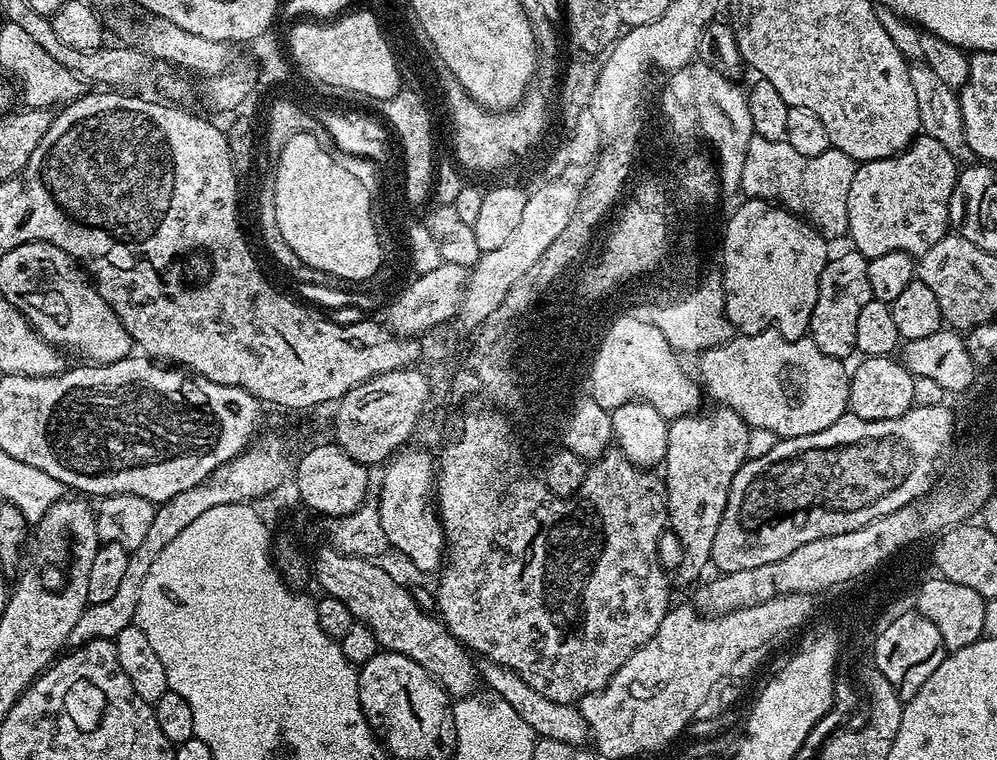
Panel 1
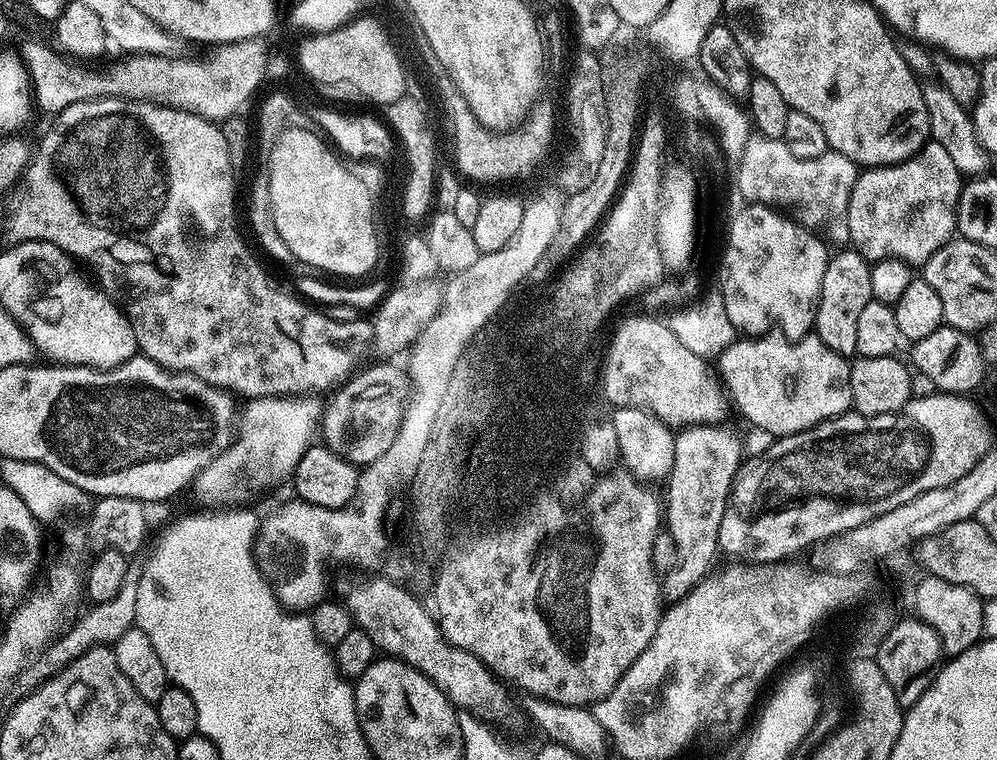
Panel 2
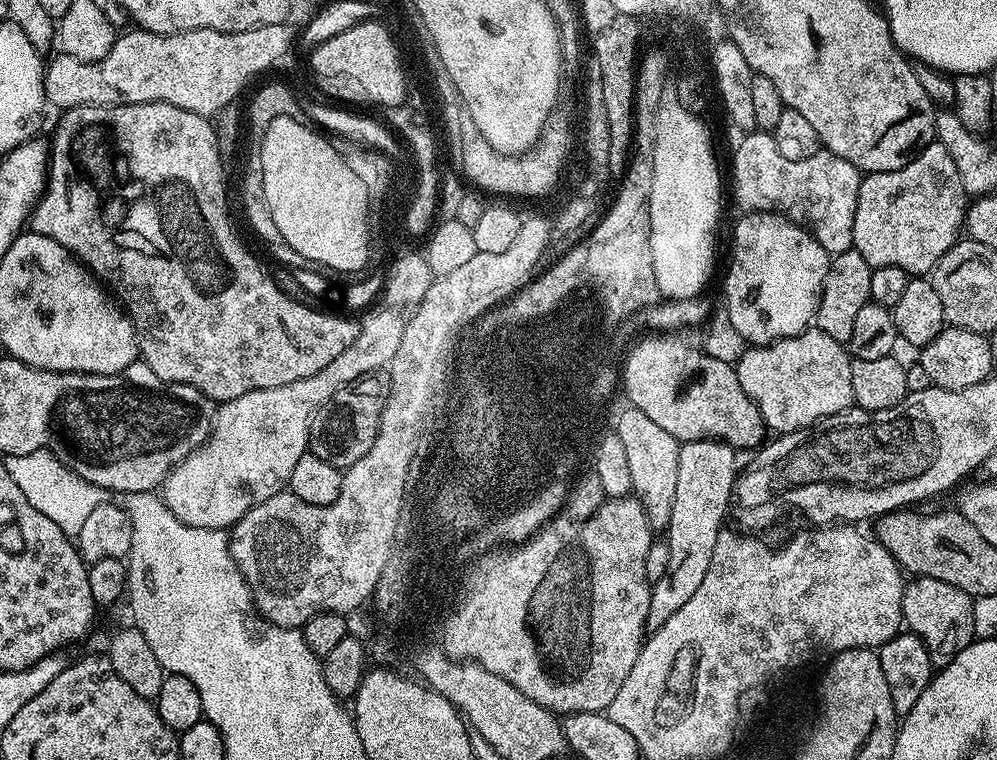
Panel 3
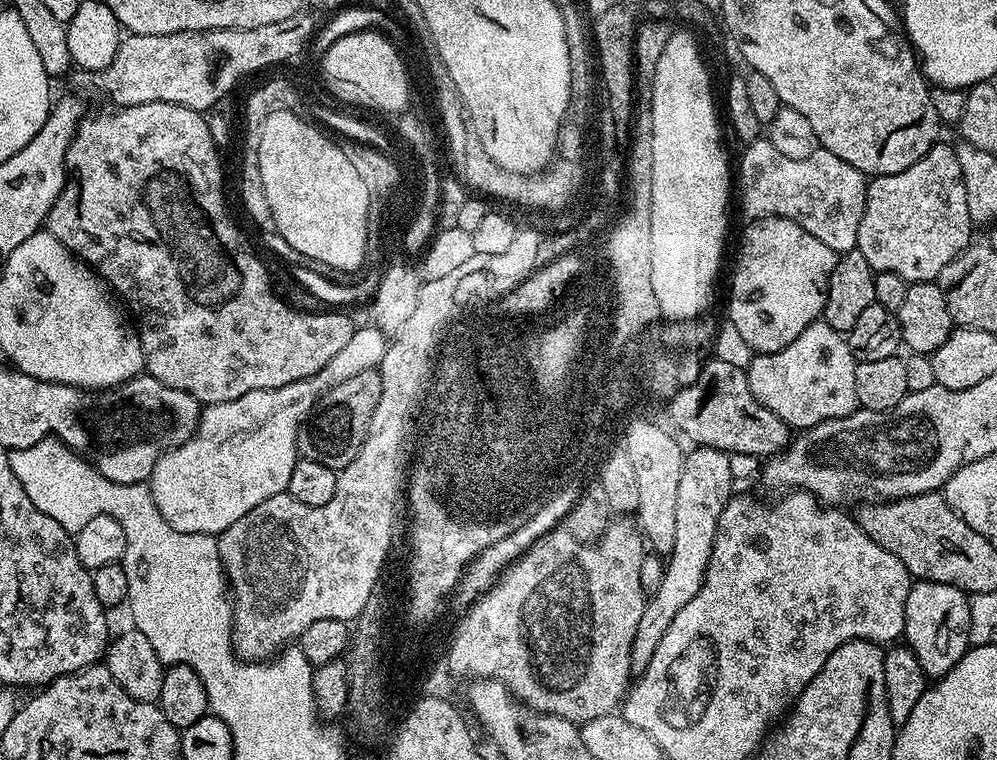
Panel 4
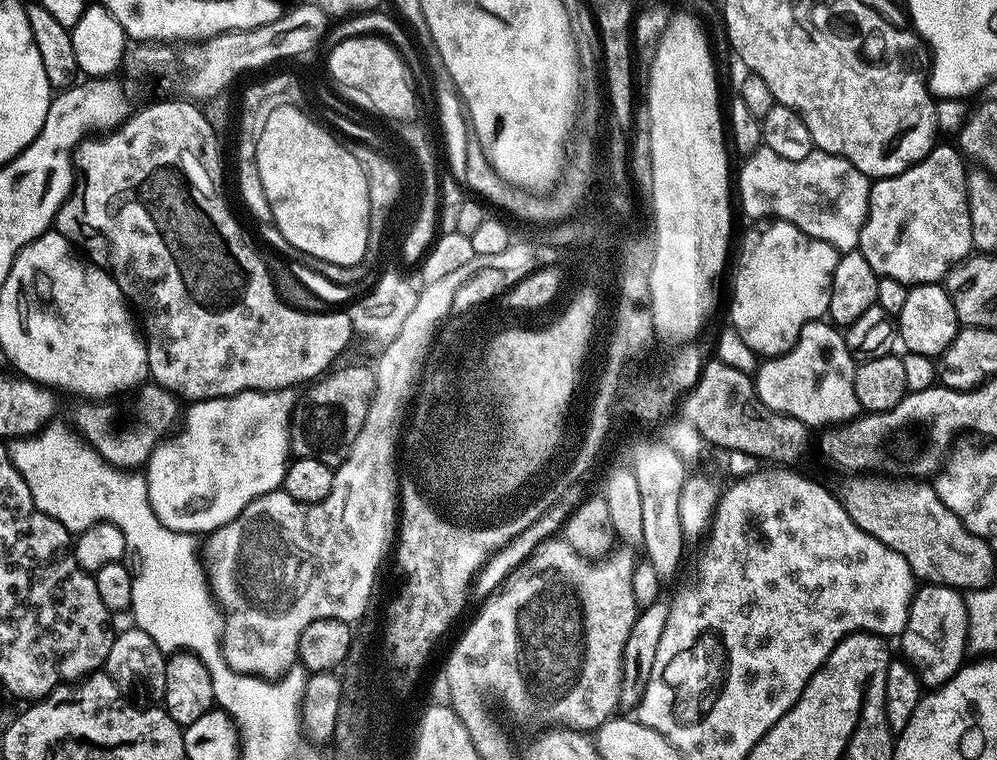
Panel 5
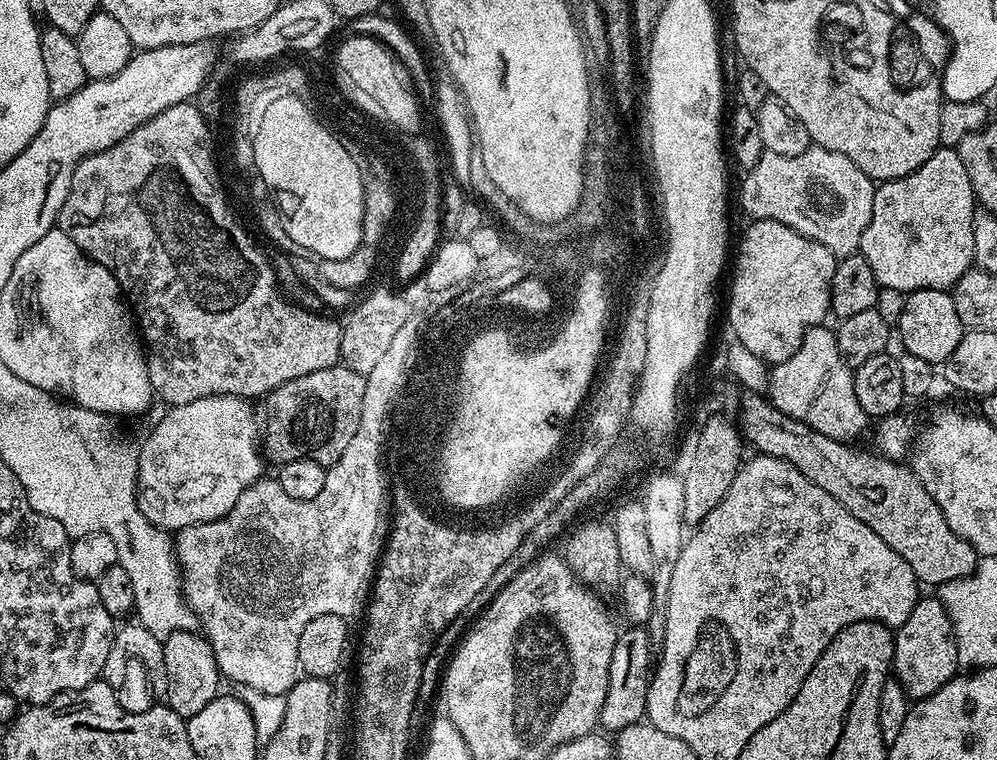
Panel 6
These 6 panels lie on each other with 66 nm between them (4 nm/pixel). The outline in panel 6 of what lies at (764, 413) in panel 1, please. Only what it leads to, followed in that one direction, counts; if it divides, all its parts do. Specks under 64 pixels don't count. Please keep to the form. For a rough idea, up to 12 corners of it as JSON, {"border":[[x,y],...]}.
{"border":[[809,328],[766,396],[818,434],[856,442],[870,417],[835,331]]}

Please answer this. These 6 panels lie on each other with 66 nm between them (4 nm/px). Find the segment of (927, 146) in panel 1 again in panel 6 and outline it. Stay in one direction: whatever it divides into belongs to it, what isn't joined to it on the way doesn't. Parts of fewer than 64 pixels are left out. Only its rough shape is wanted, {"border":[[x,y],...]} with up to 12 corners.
{"border":[[955,147],[876,188],[859,255],[881,288],[951,290],[978,201]]}

